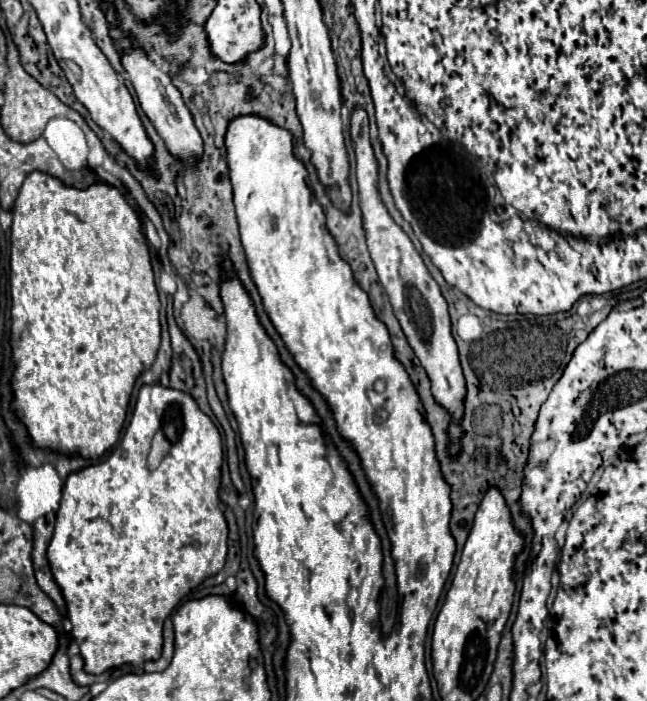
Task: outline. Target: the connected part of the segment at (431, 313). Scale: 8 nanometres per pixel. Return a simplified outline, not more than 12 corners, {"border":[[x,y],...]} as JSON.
{"border":[[363,107],[351,115],[367,247],[393,311],[453,413],[465,379],[447,301],[379,197]]}

